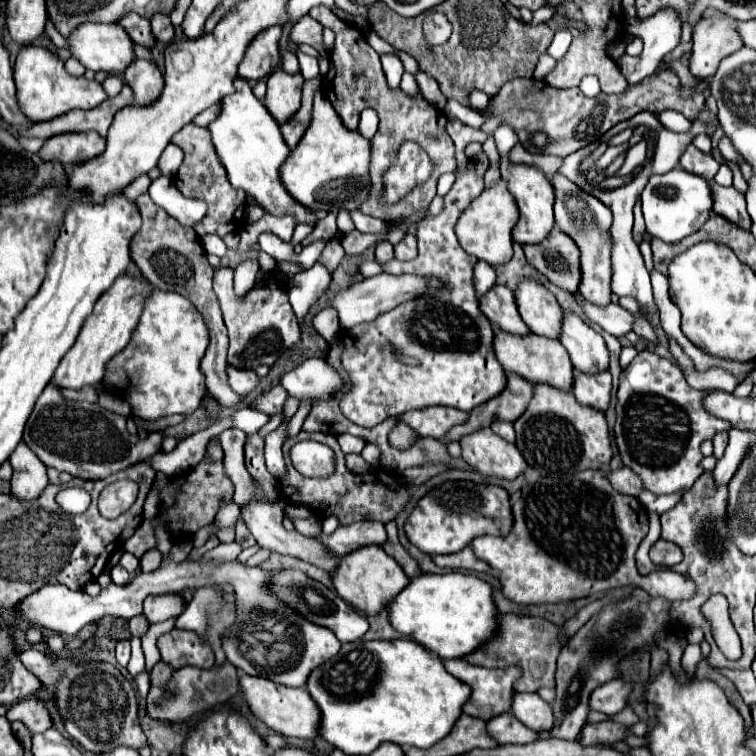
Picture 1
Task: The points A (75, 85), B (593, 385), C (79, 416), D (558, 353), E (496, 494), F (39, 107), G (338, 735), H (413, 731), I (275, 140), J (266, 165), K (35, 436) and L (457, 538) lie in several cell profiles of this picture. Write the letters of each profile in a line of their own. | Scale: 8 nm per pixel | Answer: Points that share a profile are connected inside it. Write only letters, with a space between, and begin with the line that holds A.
A F
B
C K
D
E L
G H
I J

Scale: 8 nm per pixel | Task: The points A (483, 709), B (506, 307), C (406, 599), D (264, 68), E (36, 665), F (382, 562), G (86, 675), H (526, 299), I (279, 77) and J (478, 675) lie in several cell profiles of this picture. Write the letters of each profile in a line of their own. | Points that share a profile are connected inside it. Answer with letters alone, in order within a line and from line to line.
A J
B
C
D
E G
F
H
I

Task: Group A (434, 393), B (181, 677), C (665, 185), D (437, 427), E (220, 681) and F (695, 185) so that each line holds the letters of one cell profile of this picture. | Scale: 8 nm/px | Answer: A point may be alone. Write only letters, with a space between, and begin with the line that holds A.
A
B E
C F
D

